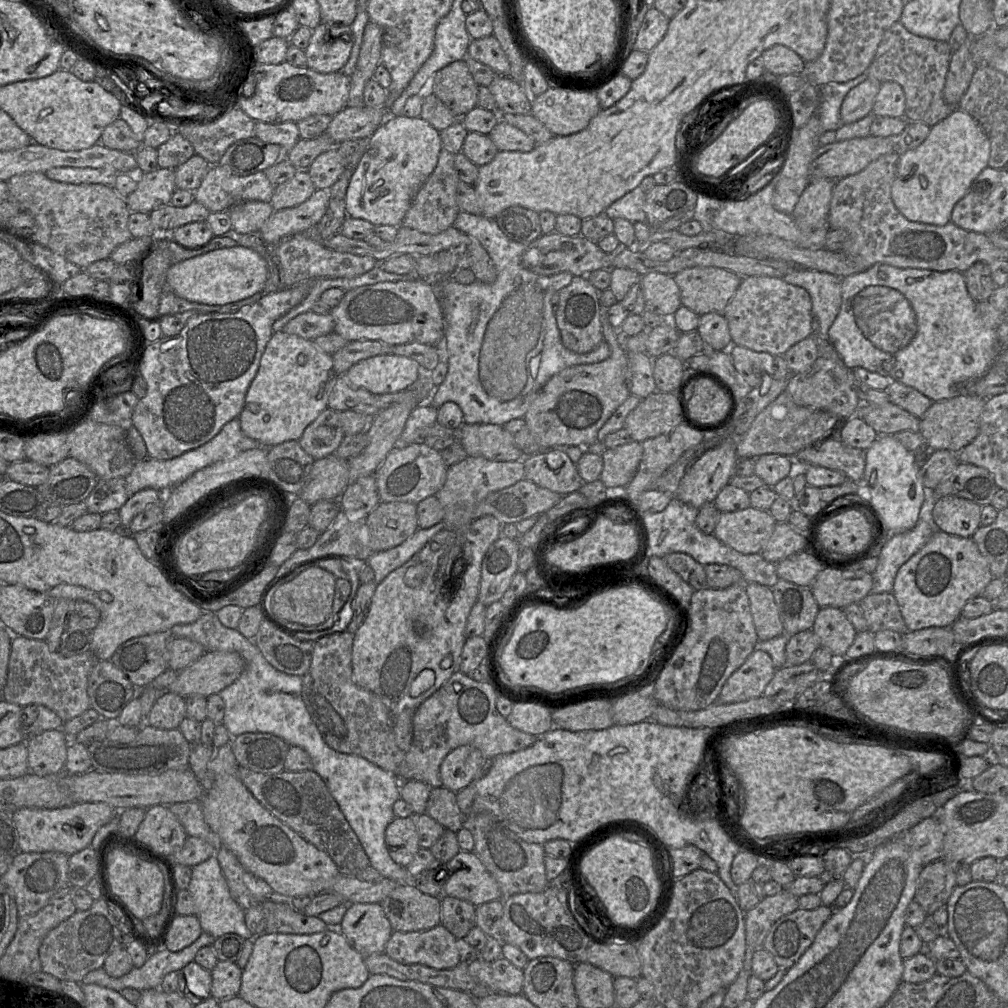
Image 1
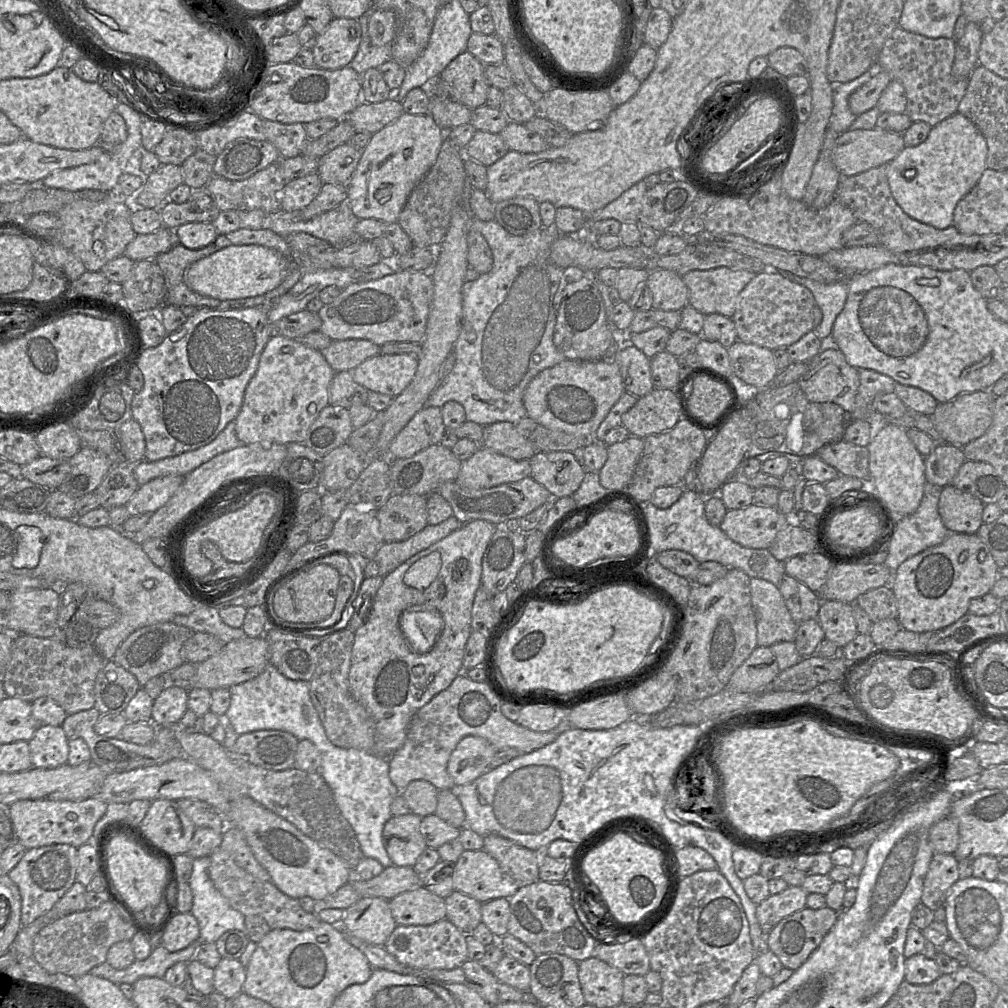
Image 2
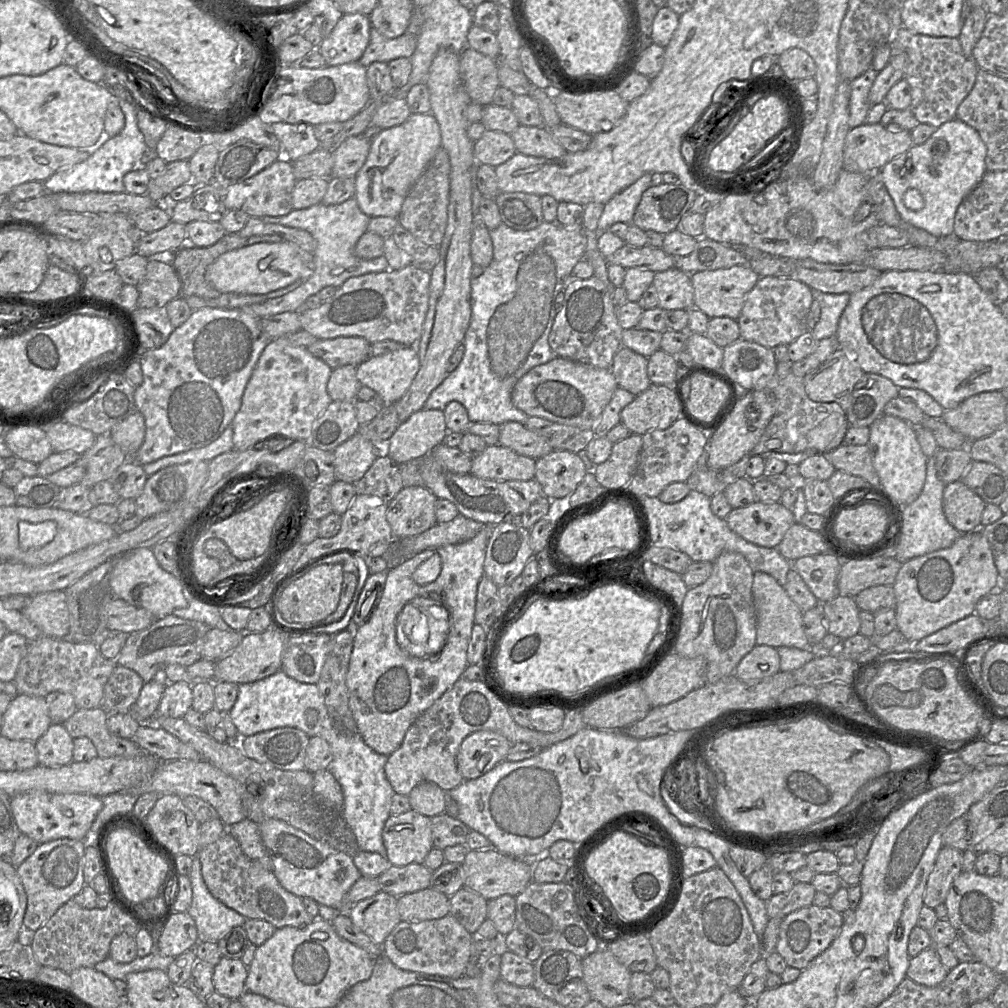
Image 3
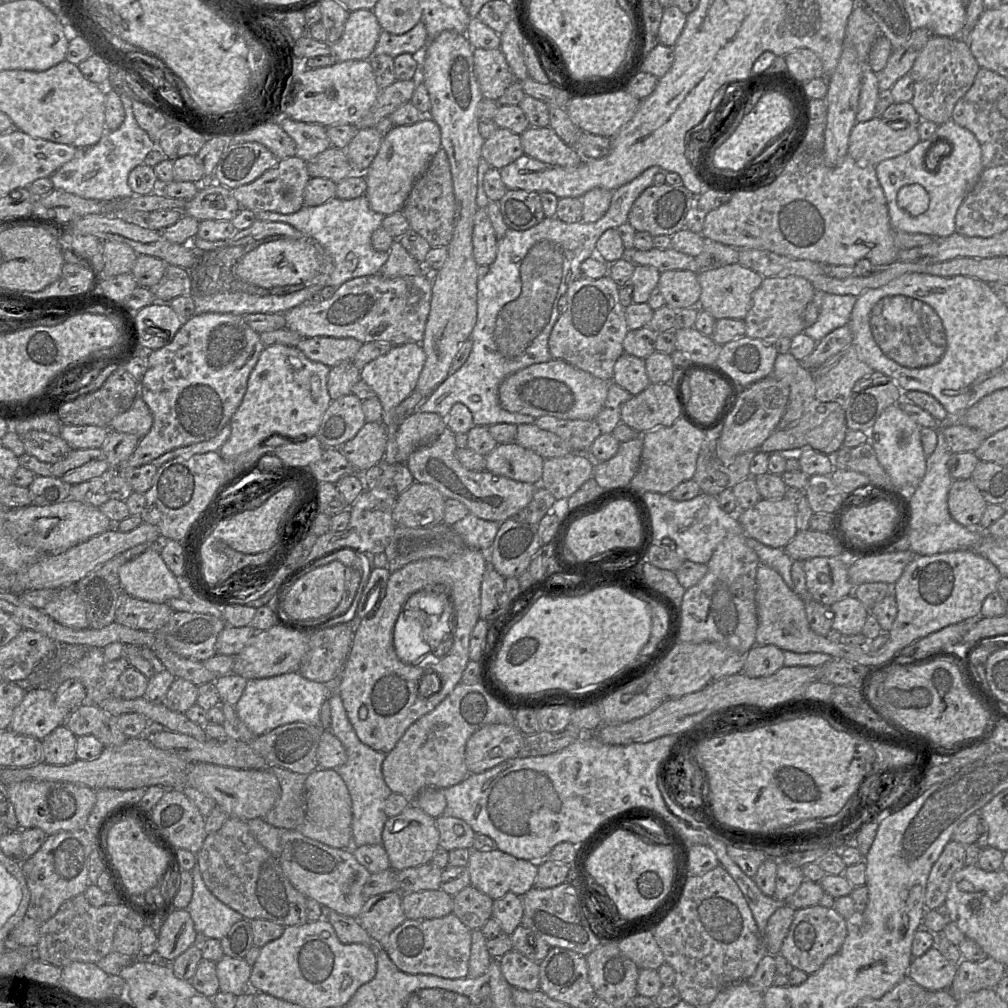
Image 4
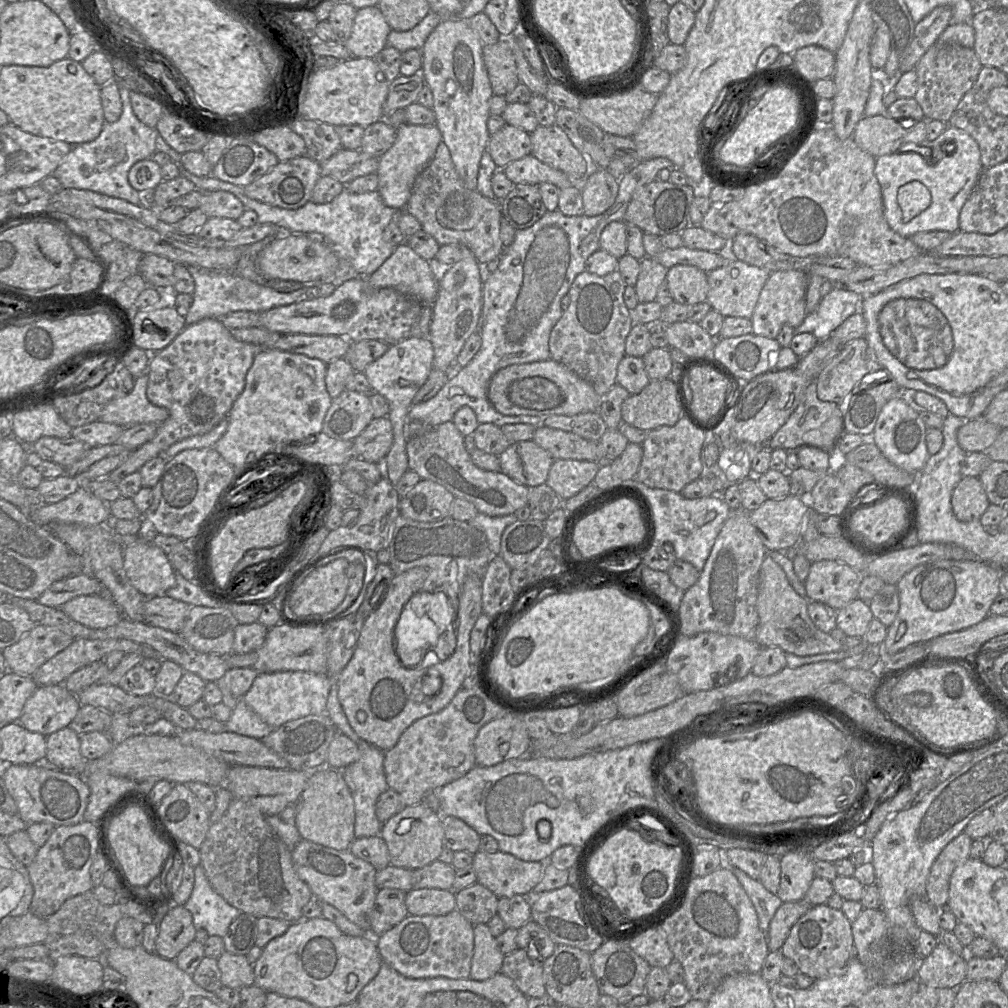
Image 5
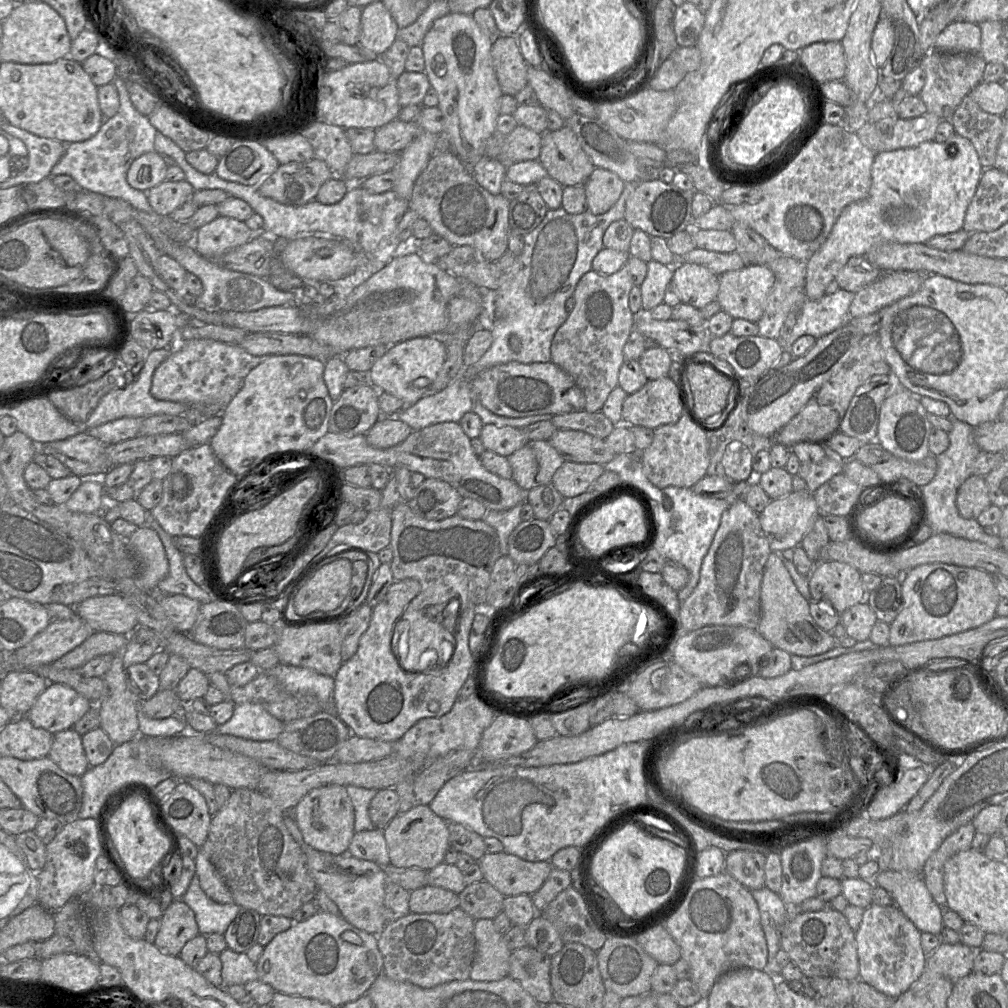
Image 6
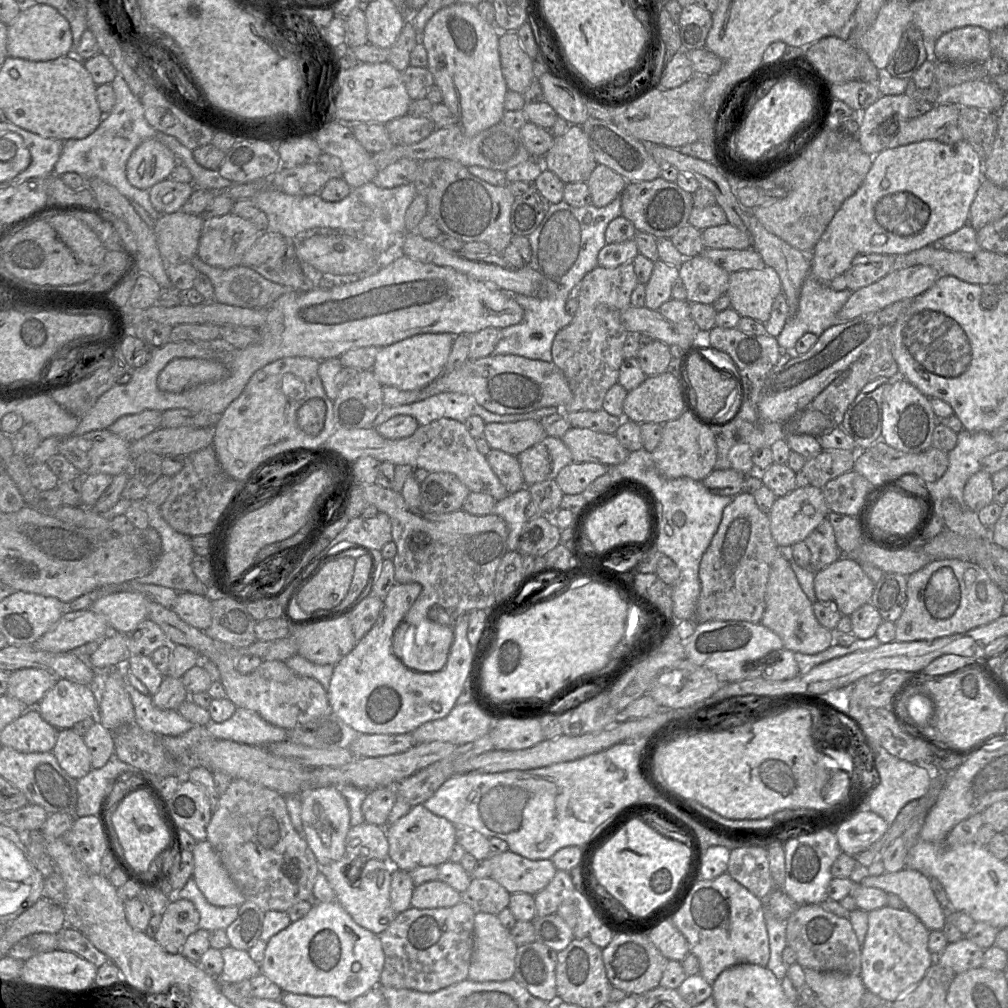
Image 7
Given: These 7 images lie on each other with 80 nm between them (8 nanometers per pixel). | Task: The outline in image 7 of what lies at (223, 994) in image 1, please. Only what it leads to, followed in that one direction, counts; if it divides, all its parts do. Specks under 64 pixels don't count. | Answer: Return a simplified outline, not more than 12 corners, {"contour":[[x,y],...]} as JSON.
{"contour":[[221,950],[224,967],[219,978],[238,983],[260,973],[248,951]]}

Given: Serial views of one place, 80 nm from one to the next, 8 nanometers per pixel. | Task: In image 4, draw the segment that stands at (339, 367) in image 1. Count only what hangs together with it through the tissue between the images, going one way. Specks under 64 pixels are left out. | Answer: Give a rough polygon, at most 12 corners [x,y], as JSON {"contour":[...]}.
{"contour":[[303,338],[296,347],[332,368],[352,361],[362,345],[354,338]]}

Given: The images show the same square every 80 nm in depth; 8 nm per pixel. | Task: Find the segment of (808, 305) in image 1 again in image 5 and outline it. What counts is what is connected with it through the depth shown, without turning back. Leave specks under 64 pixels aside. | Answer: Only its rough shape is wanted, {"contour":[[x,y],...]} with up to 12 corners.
{"contour":[[774,271],[753,314],[752,333],[776,338],[806,316],[808,275]]}

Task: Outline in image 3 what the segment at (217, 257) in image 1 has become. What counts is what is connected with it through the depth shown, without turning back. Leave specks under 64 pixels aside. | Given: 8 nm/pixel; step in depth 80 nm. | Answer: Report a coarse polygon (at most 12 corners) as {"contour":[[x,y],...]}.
{"contour":[[284,241],[227,251],[205,279],[220,293],[266,294],[313,271]]}

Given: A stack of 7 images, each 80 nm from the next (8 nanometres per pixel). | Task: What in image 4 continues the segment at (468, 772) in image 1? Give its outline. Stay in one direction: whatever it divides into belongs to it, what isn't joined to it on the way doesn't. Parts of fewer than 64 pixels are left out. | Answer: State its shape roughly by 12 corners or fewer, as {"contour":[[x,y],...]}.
{"contour":[[488,724],[466,743],[470,773],[515,758],[524,743],[516,725]]}

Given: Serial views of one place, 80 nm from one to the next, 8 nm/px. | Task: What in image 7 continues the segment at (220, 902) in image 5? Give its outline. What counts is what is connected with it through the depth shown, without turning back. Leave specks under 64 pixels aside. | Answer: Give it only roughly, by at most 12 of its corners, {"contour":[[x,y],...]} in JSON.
{"contour":[[193,876],[174,898],[191,901],[200,914],[199,928],[226,930],[238,906],[210,904]]}

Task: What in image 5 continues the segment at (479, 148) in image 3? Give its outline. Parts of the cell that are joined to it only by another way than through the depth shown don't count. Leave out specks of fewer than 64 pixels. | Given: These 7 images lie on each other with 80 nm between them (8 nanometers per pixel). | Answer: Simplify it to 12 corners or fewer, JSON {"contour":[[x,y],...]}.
{"contour":[[505,125],[488,152],[499,169],[531,155],[530,133]]}

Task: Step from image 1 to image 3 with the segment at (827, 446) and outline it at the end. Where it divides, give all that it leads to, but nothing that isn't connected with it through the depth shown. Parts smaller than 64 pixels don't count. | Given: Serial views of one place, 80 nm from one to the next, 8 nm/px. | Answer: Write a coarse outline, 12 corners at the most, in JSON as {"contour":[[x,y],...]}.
{"contour":[[842,444],[824,456],[836,470],[880,485],[868,444]]}

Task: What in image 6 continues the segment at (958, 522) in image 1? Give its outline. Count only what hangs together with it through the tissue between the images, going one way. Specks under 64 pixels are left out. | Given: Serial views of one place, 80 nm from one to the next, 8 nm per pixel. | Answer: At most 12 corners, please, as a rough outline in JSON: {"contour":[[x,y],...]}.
{"contour":[[972,474],[957,491],[964,518],[991,504],[985,476]]}

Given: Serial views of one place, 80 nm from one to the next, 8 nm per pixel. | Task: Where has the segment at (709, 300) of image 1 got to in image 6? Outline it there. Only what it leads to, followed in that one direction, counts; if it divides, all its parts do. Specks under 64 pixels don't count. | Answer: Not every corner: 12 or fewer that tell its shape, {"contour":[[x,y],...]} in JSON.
{"contour":[[762,264],[718,275],[716,300],[756,322],[776,282]]}

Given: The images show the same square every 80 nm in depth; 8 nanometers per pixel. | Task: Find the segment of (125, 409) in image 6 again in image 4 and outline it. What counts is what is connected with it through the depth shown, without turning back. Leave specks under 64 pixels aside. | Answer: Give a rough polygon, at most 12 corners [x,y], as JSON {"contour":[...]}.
{"contour":[[138,394],[129,410],[110,422],[111,431],[148,434],[153,415]]}

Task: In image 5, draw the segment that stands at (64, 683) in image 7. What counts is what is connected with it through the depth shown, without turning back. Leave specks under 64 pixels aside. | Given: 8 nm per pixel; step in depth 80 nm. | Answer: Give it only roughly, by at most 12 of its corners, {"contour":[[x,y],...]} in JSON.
{"contour":[[63,684],[39,686],[18,722],[47,737],[80,706]]}

